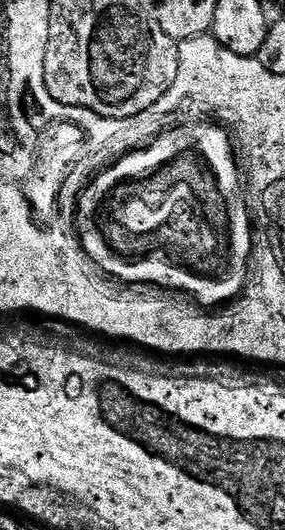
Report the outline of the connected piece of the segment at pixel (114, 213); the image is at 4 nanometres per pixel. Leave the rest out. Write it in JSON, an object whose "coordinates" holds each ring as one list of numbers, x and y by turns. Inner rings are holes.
{"coordinates":[[211,125,215,126,179,126,176,130,168,129,150,144,122,155,116,161,119,163,108,165,84,191,79,200,77,235,82,242,83,251,91,257,91,261,103,271,104,275,115,280,124,278,127,282,156,282,154,284,156,287,182,292,200,303,227,304,243,293,249,282,249,267,253,262,253,219,249,213,245,186,241,181,241,167,233,149,232,135,222,125]]}

